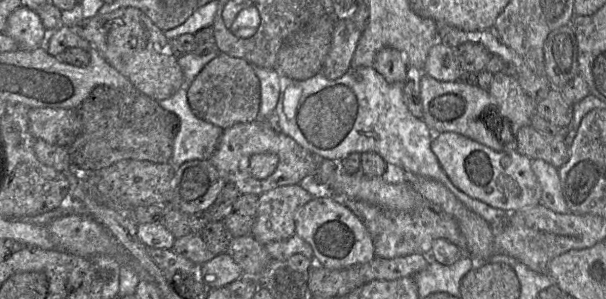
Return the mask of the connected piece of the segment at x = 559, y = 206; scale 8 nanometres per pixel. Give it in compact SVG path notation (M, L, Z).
M533 159L531 168L541 187L540 204L556 213L570 213L562 194L558 169L541 159Z

